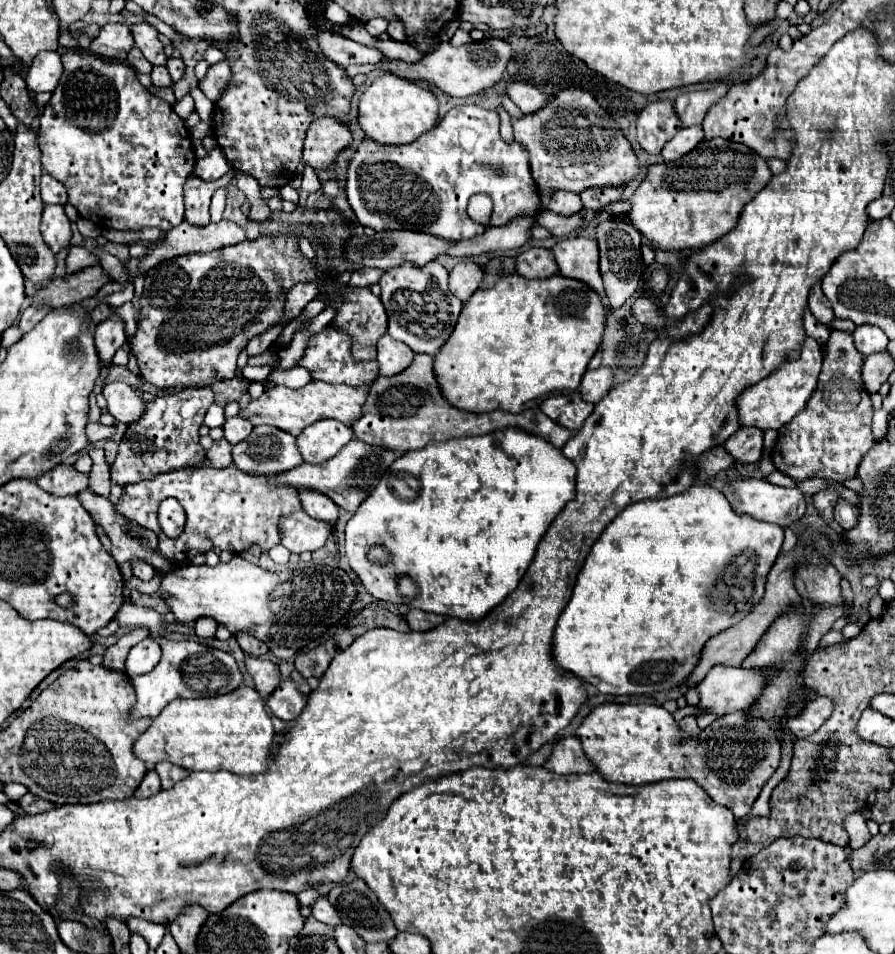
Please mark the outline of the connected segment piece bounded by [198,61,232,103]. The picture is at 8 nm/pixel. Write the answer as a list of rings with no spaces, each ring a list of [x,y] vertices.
[[[222,61],[222,63],[216,63],[210,67],[210,71],[200,81],[198,87],[204,91],[204,95],[210,101],[216,103],[222,97],[222,93],[226,91],[226,87],[230,85],[230,81],[232,81],[232,69],[230,69],[228,61]]]

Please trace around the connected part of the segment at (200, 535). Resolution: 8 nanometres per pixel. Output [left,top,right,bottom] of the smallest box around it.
[116,465,302,563]

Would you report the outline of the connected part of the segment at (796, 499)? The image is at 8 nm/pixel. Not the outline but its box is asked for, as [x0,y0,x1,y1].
[722,479,806,527]

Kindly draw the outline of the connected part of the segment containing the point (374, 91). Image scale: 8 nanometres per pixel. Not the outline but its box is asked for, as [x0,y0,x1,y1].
[358,73,438,145]

